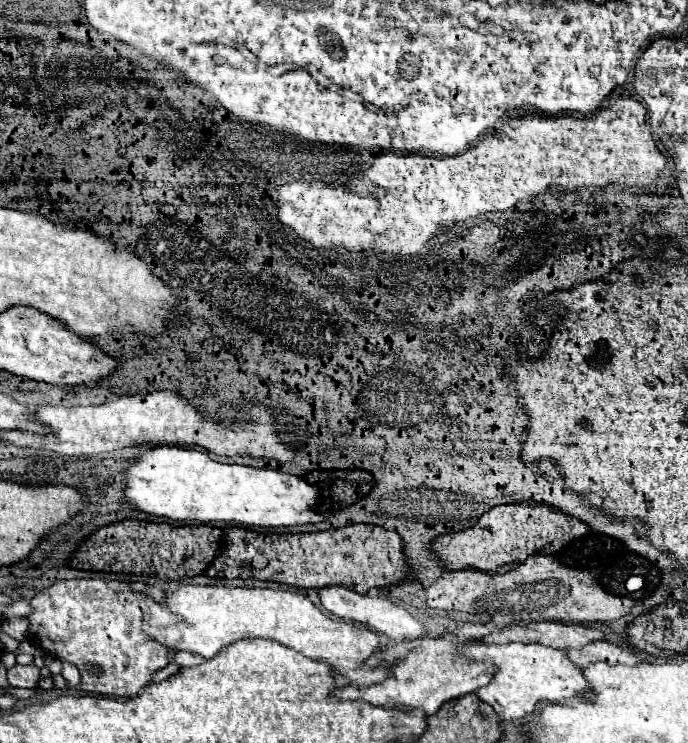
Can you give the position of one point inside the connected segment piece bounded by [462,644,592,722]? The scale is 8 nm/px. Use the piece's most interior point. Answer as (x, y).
(527, 674)

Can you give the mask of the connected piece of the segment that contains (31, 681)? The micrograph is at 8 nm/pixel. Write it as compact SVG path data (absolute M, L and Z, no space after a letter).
M30 664L30 666L12 666L8 670L8 684L14 688L36 688L40 680L40 670Z

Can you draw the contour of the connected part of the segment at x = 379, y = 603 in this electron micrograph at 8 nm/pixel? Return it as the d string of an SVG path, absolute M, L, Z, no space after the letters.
M344 586L318 588L318 596L320 596L322 606L332 616L338 616L338 618L344 618L344 620L352 620L352 622L358 622L358 624L368 624L378 634L386 634L390 640L402 640L402 638L404 640L416 640L416 638L424 638L426 636L426 628L416 618L412 618L404 608L392 604L386 598L358 594L358 592L350 590L350 588L344 588Z

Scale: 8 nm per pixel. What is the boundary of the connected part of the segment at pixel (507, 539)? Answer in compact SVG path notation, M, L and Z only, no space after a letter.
M526 500L520 504L490 508L474 528L442 536L442 540L434 542L432 550L442 558L448 570L474 568L488 574L500 574L524 562L526 556L556 554L564 550L570 542L586 534L590 534L590 526L582 520L560 512L558 508L552 508L550 504Z

